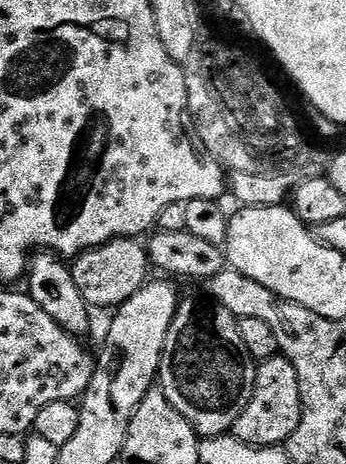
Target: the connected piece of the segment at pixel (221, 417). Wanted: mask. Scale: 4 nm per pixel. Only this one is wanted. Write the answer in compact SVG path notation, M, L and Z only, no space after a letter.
M189 297L180 302L177 307L177 314L171 323L171 327L167 331L167 343L163 343L163 355L161 356L161 371L159 374L159 387L163 391L163 395L171 403L171 407L175 407L175 411L179 411L179 415L183 415L183 419L187 419L187 423L191 423L191 427L197 432L198 438L206 437L224 437L230 432L235 423L235 419L239 419L239 415L243 415L243 411L247 407L247 403L253 394L253 384L257 382L257 371L254 362L251 360L245 348L241 345L239 339L239 327L237 326L238 318L231 315L231 311L227 311L227 307L223 307L218 301L201 297Z

